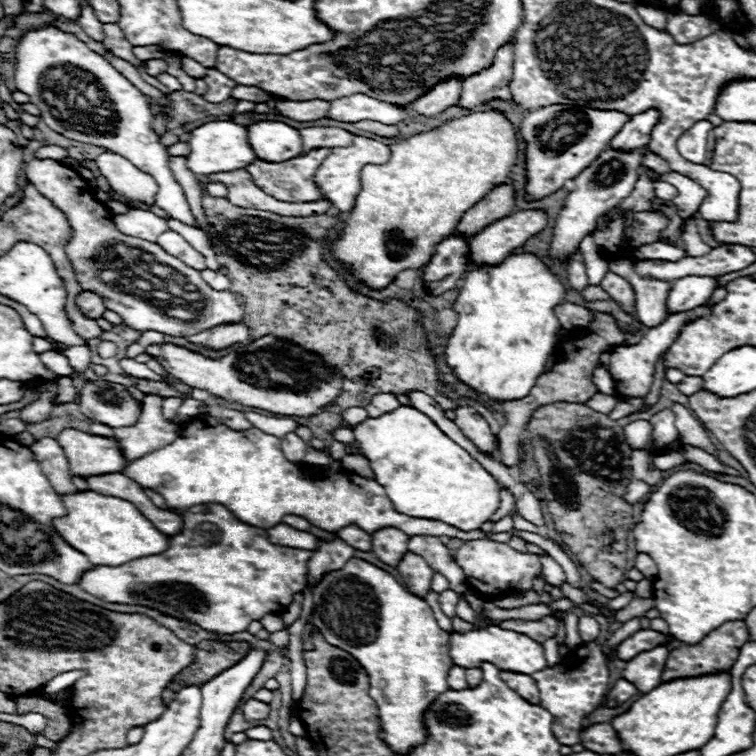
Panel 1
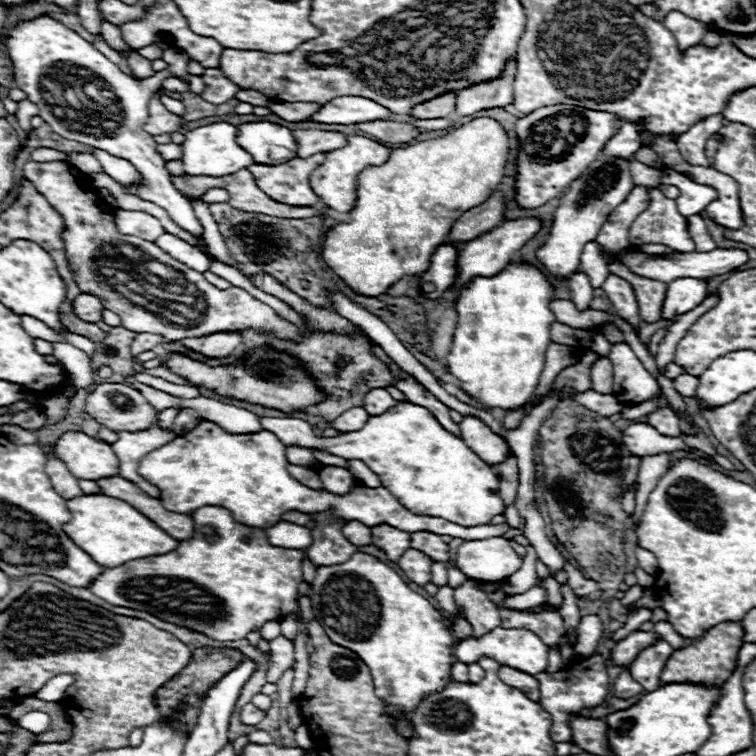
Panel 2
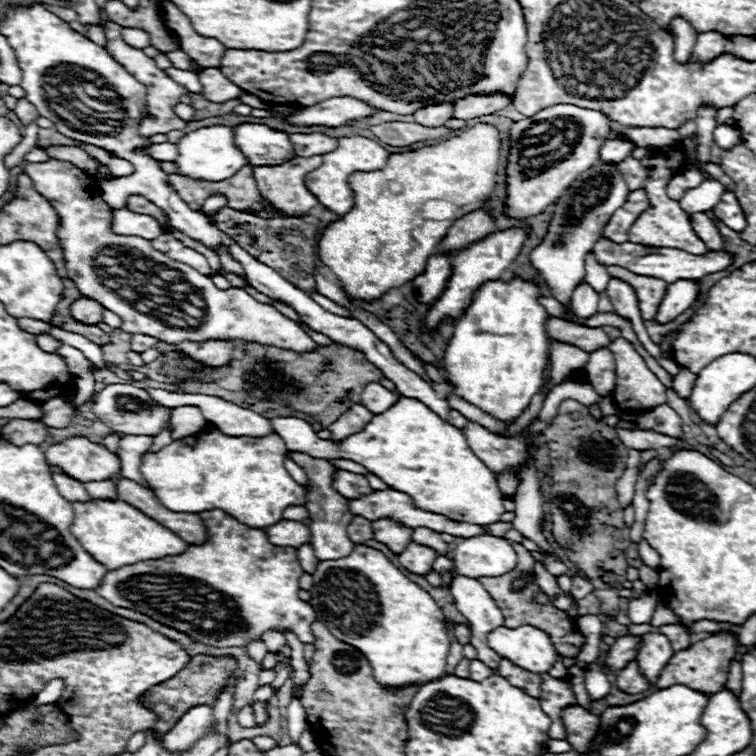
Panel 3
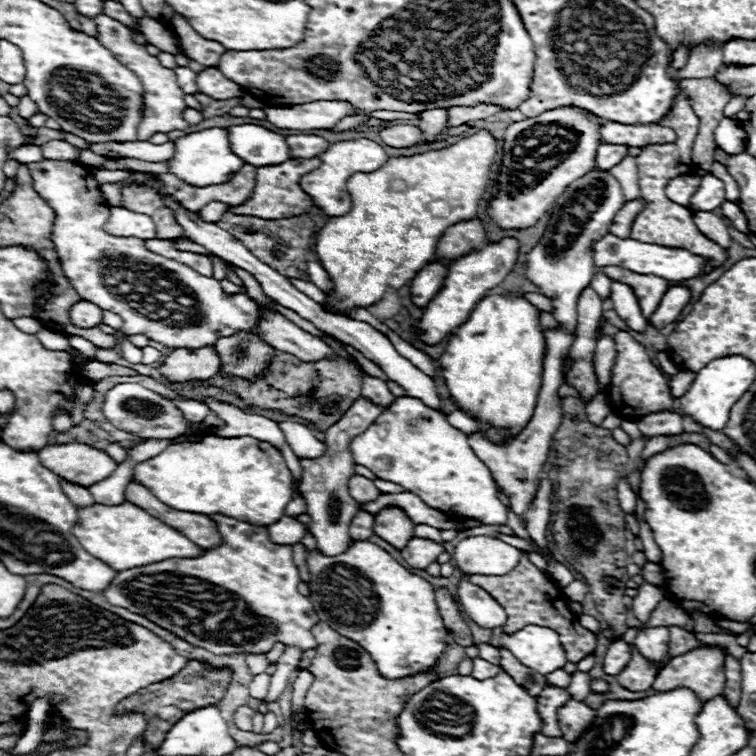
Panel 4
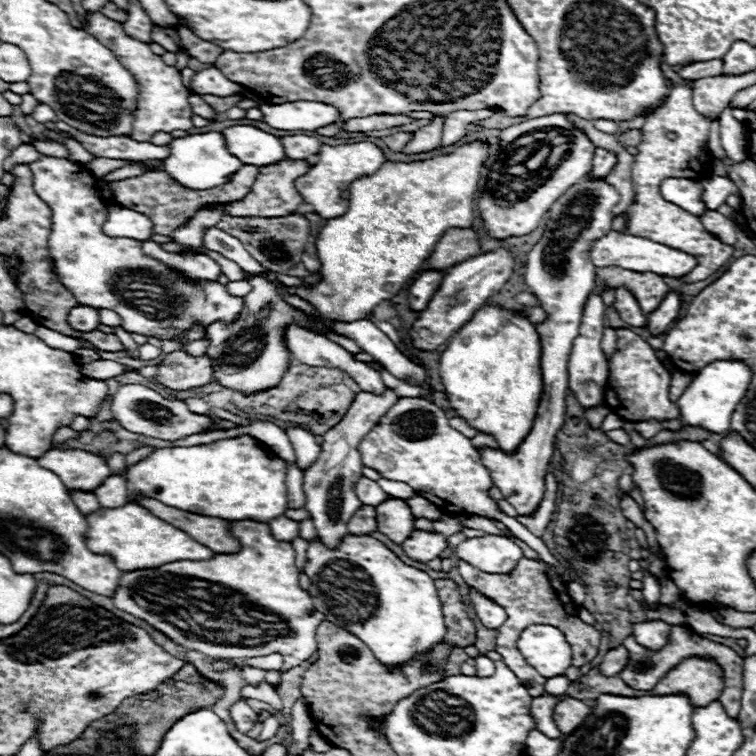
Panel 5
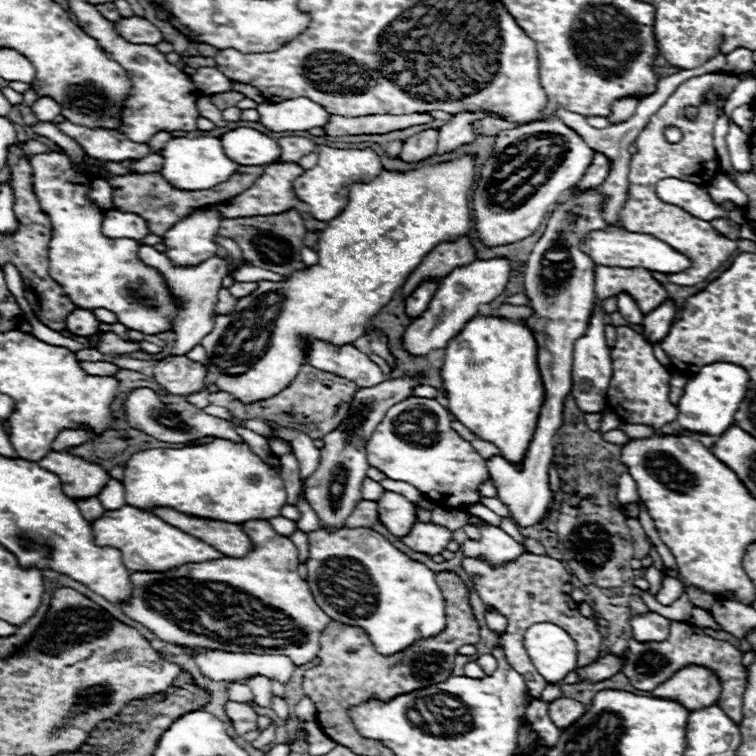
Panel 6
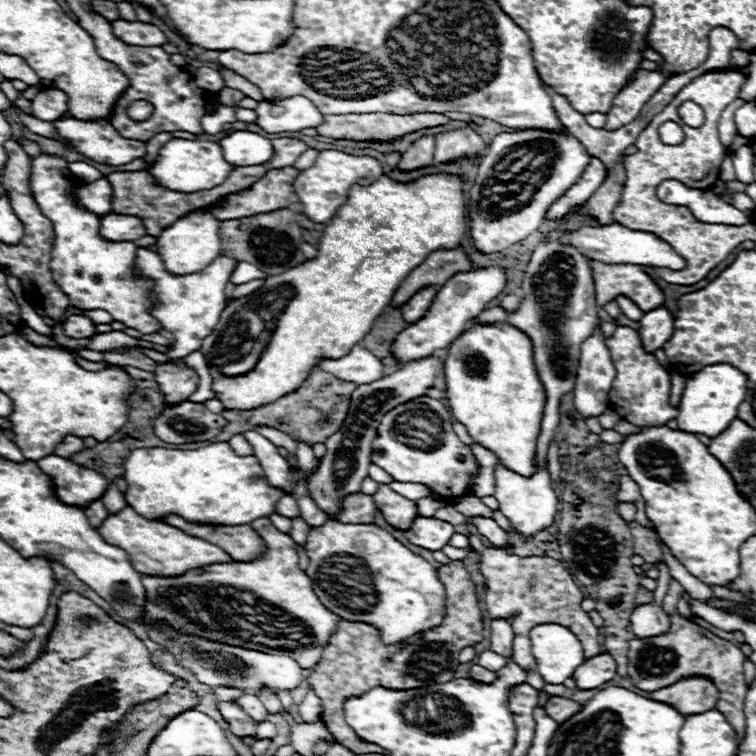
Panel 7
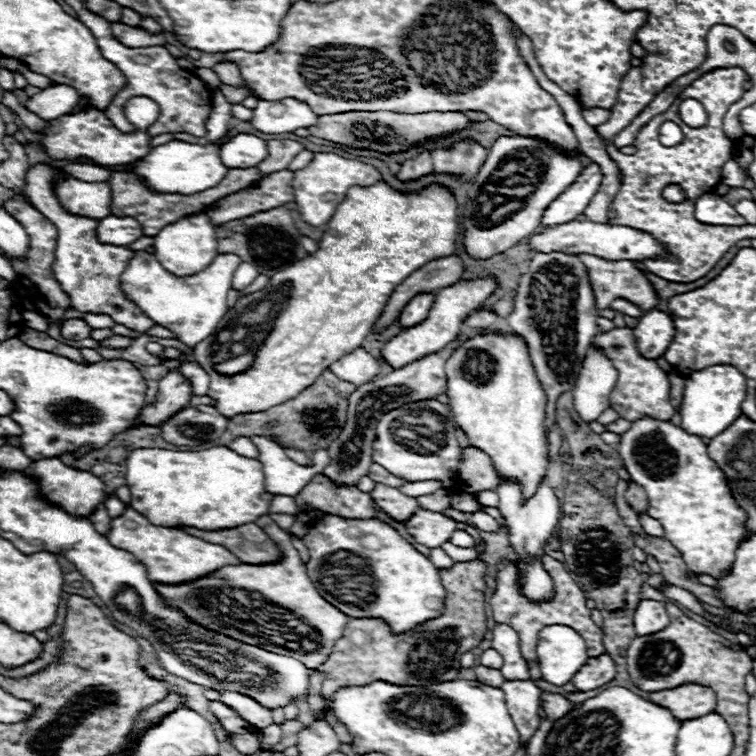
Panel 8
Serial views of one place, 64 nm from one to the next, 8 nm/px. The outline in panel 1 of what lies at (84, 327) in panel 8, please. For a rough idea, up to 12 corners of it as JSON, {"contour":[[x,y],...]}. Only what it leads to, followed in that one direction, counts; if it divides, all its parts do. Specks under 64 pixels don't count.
{"contour":[[88,290],[76,298],[76,306],[88,318],[102,318],[104,300]]}

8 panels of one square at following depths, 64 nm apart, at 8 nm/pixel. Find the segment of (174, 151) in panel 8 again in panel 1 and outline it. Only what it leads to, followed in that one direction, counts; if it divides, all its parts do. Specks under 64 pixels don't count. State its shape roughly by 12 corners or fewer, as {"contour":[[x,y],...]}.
{"contour":[[226,120],[192,130],[188,168],[214,174],[256,158],[246,126]]}

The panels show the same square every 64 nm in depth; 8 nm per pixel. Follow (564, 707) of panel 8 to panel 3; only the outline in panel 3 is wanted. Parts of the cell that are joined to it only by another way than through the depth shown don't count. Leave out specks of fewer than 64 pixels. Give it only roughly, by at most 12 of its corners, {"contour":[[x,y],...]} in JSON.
{"contour":[[582,706],[562,712],[566,742],[588,752],[600,728]]}

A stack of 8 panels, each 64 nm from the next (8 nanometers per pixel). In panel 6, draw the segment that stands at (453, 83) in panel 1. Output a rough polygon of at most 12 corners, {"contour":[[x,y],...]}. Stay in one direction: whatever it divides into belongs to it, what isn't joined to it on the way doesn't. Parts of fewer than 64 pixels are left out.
{"contour":[[438,128],[408,138],[400,158],[406,162],[432,156]]}

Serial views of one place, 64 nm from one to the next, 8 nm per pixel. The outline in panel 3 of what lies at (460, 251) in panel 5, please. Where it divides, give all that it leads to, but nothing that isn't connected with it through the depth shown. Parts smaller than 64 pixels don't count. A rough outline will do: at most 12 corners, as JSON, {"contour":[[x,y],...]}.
{"contour":[[486,208],[452,224],[440,242],[446,252],[466,248],[496,230]]}

